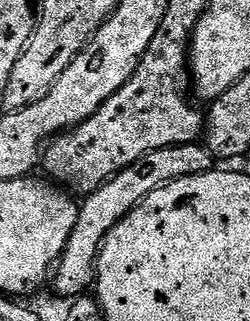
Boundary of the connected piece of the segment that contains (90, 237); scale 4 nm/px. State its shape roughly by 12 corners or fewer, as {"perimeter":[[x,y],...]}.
{"perimeter":[[203,143],[138,158],[83,197],[54,272],[57,294],[93,287],[104,239],[154,190],[213,171]]}

